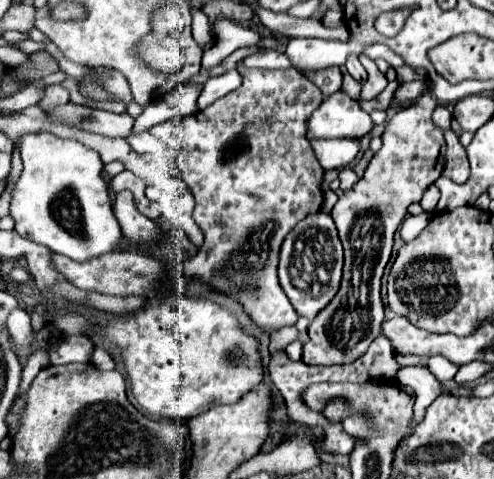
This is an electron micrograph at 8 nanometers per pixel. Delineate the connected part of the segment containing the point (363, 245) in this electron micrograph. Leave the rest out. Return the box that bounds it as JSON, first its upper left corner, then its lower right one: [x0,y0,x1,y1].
[301,82,445,366]

